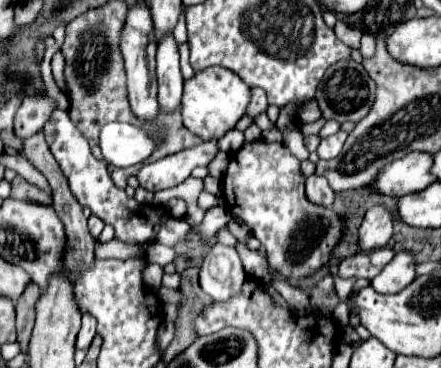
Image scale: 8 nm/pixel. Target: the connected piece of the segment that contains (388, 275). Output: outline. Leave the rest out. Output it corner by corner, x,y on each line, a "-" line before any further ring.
398,252
380,276
372,280
372,288
382,294
396,294
416,278
416,256
412,252

